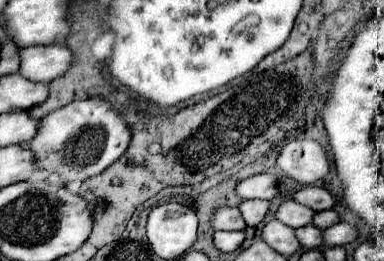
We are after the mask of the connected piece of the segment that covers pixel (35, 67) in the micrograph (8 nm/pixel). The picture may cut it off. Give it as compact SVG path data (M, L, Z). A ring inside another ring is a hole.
M37 45L21 49L19 73L31 81L47 81L61 77L73 65L73 51L65 45Z

